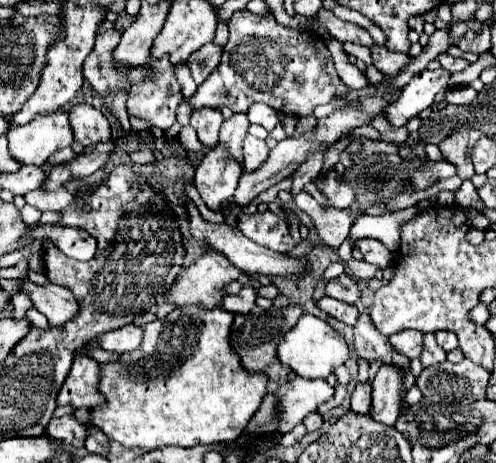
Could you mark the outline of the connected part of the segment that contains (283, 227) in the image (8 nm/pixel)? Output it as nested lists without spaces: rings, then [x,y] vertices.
[[[271,211],[241,215],[237,219],[237,227],[245,237],[249,237],[251,241],[255,241],[271,251],[287,253],[295,247],[291,235],[289,235],[289,223]]]

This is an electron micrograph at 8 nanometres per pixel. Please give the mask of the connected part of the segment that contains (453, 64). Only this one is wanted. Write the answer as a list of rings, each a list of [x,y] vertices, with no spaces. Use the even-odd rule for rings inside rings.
[[[441,53],[441,55],[437,57],[437,61],[441,63],[441,67],[443,67],[443,69],[447,69],[447,71],[451,71],[451,73],[463,71],[463,69],[469,65],[465,59],[455,59],[455,57],[447,55],[447,53]]]

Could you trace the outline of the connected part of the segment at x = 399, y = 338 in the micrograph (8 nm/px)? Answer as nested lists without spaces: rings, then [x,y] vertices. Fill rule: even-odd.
[[[407,329],[407,331],[401,331],[399,335],[391,335],[391,345],[405,353],[409,359],[417,359],[421,357],[421,351],[423,351],[423,331],[417,331],[417,329]]]

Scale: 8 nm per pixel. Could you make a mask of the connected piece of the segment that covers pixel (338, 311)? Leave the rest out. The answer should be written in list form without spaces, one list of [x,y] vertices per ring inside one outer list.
[[[321,297],[317,301],[317,305],[331,317],[347,323],[347,325],[355,325],[357,321],[357,307],[355,305],[349,305],[349,303],[343,303],[343,301],[337,301],[337,299],[331,299],[331,297]]]

